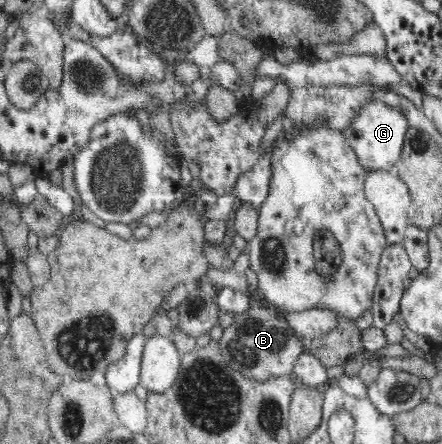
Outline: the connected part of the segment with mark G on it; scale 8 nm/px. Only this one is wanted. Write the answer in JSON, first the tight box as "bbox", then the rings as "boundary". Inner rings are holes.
{"bbox":[341,99,408,172],"boundary":[[[375,99],[363,102],[358,116],[341,133],[349,141],[349,145],[357,155],[357,160],[364,169],[368,172],[389,171],[394,169],[396,162],[400,159],[408,127],[407,119],[402,112]]]}

